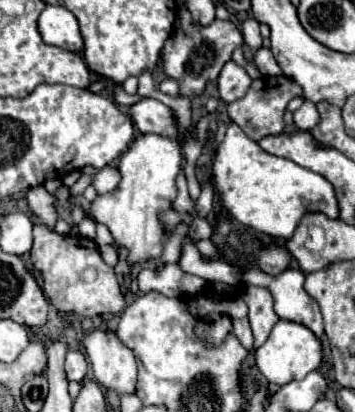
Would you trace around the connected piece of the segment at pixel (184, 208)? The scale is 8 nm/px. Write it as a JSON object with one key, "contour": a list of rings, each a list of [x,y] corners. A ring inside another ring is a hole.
{"contour":[[[184,172],[178,174],[178,178],[176,178],[176,188],[178,188],[178,196],[176,196],[172,208],[178,210],[178,212],[196,212],[196,202],[194,202],[194,200],[190,198],[190,194],[188,194],[188,186],[186,186],[186,176],[184,176]]]}

